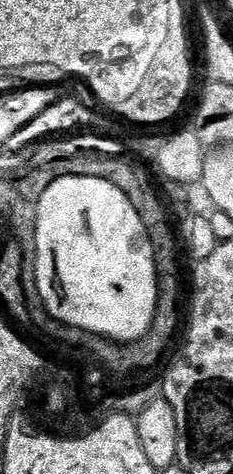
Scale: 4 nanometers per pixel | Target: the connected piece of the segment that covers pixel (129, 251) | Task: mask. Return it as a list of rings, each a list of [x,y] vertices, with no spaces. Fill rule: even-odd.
[[[64,176],[56,181],[40,196],[38,219],[36,220],[36,284],[40,288],[42,302],[46,310],[56,321],[64,323],[72,330],[82,330],[85,334],[95,334],[97,338],[109,340],[115,344],[138,342],[147,332],[158,307],[158,273],[154,263],[154,246],[150,243],[148,232],[138,215],[138,207],[122,191],[119,183],[109,178],[85,178],[84,176]]]

